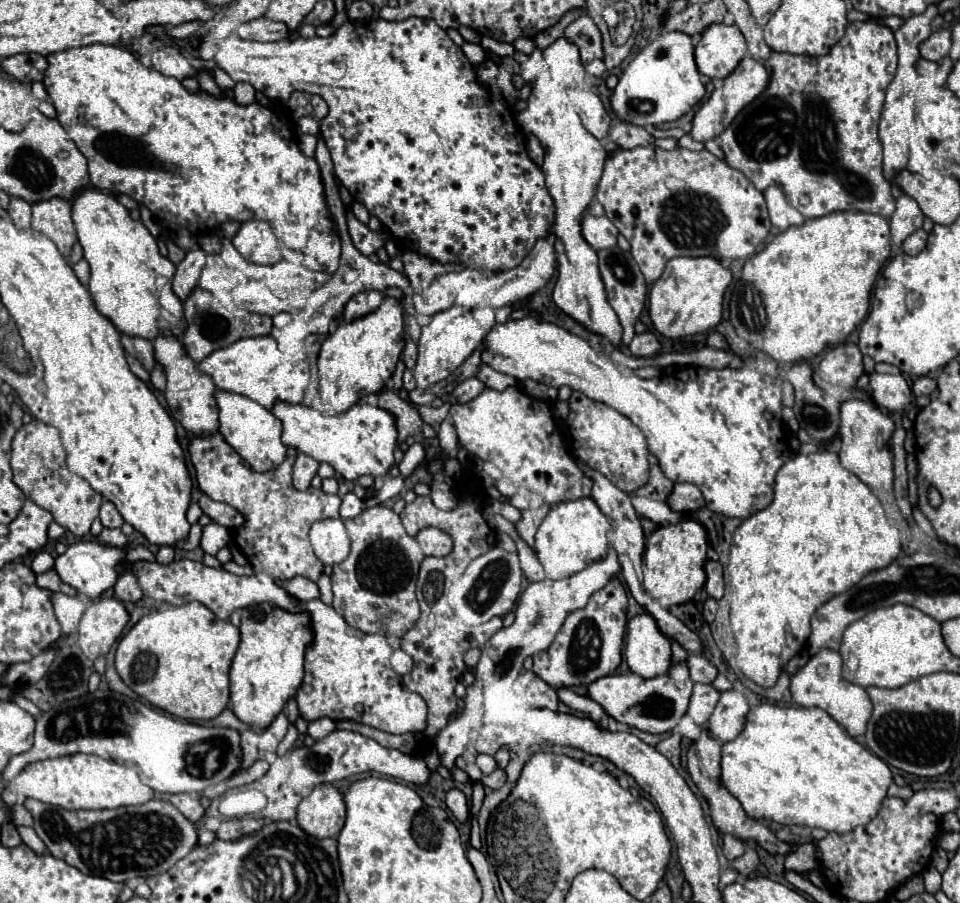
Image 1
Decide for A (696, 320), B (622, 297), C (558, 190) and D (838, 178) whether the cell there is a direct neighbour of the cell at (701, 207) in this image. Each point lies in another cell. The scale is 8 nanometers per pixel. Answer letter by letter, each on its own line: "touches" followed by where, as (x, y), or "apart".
A: touches (684, 255)
B: touches (639, 268)
C: touches (600, 176)
D: touches (744, 175)

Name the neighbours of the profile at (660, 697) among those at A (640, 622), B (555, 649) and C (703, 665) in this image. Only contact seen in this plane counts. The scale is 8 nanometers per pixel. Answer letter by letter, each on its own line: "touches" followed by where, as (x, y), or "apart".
A: touches (647, 677)
B: touches (600, 678)
C: touches (688, 672)

